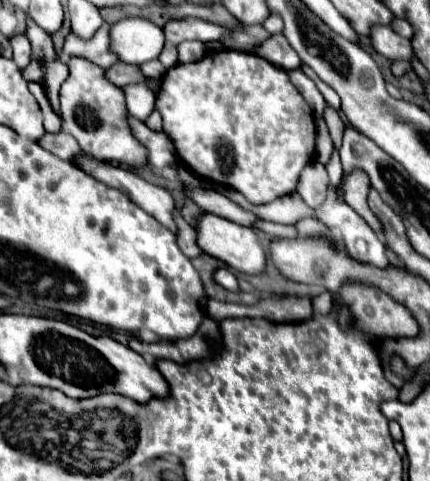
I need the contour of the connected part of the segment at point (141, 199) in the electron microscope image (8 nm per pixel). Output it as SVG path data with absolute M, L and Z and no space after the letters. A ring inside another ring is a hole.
M77 155L75 159L77 159L79 167L83 171L87 171L91 177L107 183L109 187L123 191L133 203L143 207L143 211L147 211L149 215L159 219L159 223L165 225L171 233L177 233L177 223L173 217L177 207L175 207L173 195L167 189L143 181L133 171L127 171L121 167L109 167L101 161L95 161L89 155L81 155L81 157Z

